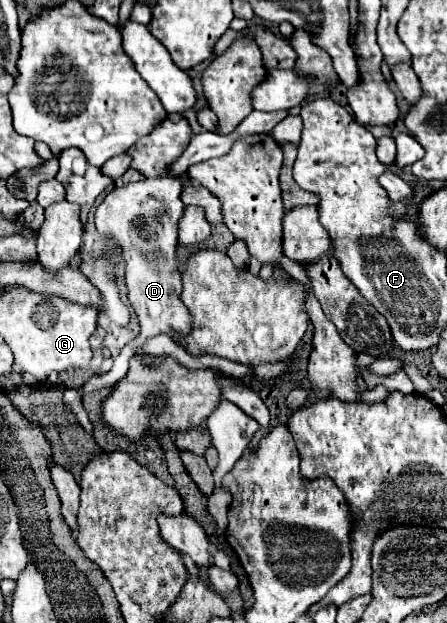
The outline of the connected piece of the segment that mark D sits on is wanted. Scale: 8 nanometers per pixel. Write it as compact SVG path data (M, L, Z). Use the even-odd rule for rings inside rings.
M286 109L272 111L272 113L252 111L248 115L248 119L244 119L240 129L236 129L236 135L220 137L216 133L204 131L204 133L192 137L186 151L168 167L168 177L142 179L142 181L130 183L126 187L114 189L98 205L98 209L96 209L98 233L108 239L114 239L120 245L120 255L126 261L128 301L138 315L140 335L122 349L122 353L114 361L114 367L106 375L92 377L84 383L82 395L96 391L96 389L102 389L102 387L112 387L112 383L118 383L128 373L126 363L130 361L134 349L138 345L142 345L146 339L150 339L158 333L166 333L166 335L188 333L192 327L192 317L188 315L188 309L184 307L184 303L178 297L182 283L180 283L180 271L178 271L178 261L176 261L176 245L178 245L176 223L180 221L180 217L184 213L184 205L180 203L180 191L184 185L180 183L180 177L186 173L188 165L228 153L232 139L236 139L240 135L270 133L286 117L288 117Z

